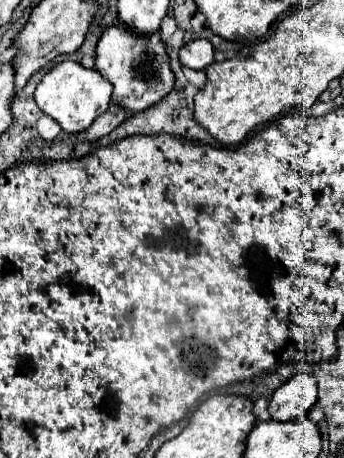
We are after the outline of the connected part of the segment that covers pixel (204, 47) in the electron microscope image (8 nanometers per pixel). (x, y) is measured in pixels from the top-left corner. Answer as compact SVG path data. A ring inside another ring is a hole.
M192 40L182 46L180 62L192 70L204 70L214 62L214 48L208 40Z

